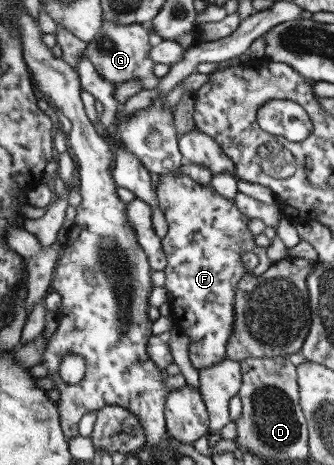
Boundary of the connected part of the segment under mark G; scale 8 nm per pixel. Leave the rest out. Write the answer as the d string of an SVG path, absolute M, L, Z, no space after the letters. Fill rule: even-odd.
M102 19L100 33L96 39L90 40L86 47L86 58L95 70L109 82L122 83L139 79L144 89L153 89L160 83L160 78L154 73L155 62L149 59L149 50L154 41L146 25L140 23L117 23Z

